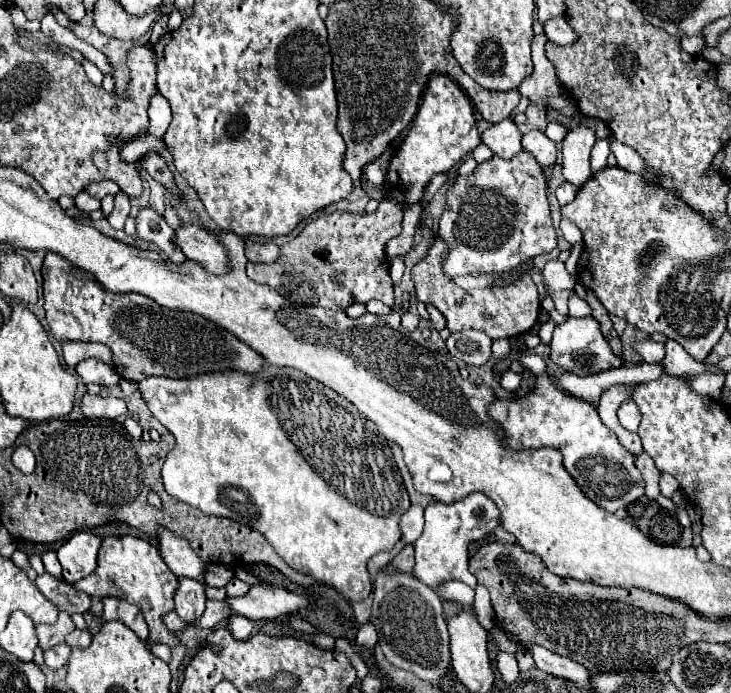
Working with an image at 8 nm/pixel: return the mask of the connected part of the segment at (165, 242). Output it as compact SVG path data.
M142 208L136 216L136 235L143 240L152 242L168 260L172 262L184 262L186 256L174 246L174 230L164 222L164 218L152 210L152 208Z

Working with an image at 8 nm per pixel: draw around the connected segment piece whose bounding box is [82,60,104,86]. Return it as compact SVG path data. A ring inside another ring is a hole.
M82 60L82 66L84 66L84 70L86 70L86 76L90 78L90 82L94 84L94 86L100 86L102 84L102 80L104 80L104 76L102 76L102 72L90 62L90 60Z

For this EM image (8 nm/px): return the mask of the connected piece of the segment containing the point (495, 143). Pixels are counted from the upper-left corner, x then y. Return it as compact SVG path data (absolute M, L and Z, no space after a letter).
M506 118L494 124L490 130L482 134L482 142L490 146L490 150L502 158L512 158L522 150L522 134L518 126Z

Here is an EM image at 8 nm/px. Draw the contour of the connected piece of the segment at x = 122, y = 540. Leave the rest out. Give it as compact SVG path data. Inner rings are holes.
M120 536L120 538L104 538L100 552L98 552L98 568L92 572L92 576L86 576L84 580L74 584L78 590L84 590L88 596L104 598L104 596L120 596L128 600L130 604L136 604L150 628L148 644L164 644L168 648L180 646L180 640L168 632L164 626L164 614L174 610L174 596L178 588L178 578L172 572L168 572L168 566L164 560L160 560L158 548L142 538L136 536Z

